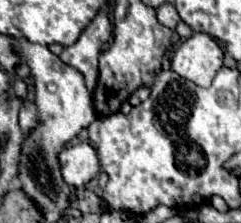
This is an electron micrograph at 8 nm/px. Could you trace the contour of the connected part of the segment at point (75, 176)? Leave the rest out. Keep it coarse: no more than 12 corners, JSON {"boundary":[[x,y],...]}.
{"boundary":[[89,144],[61,152],[65,182],[85,186],[99,174],[99,158]]}

